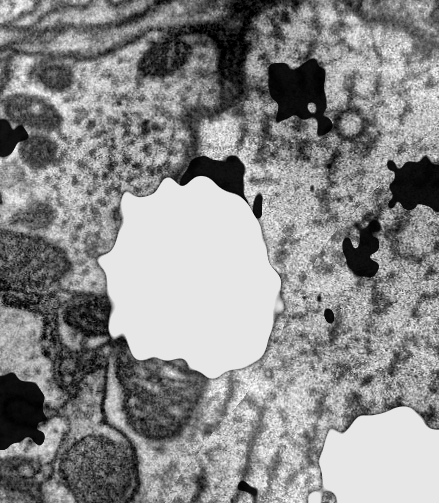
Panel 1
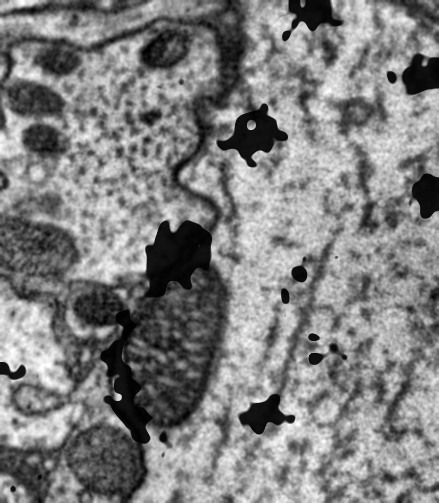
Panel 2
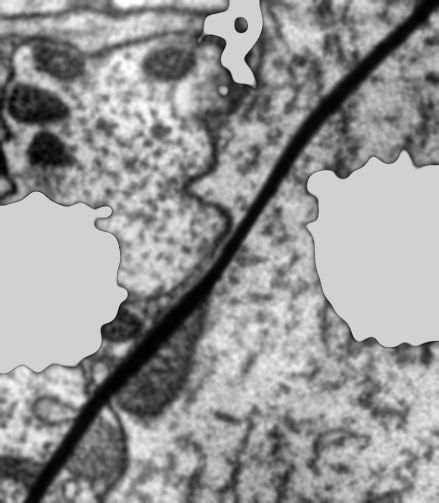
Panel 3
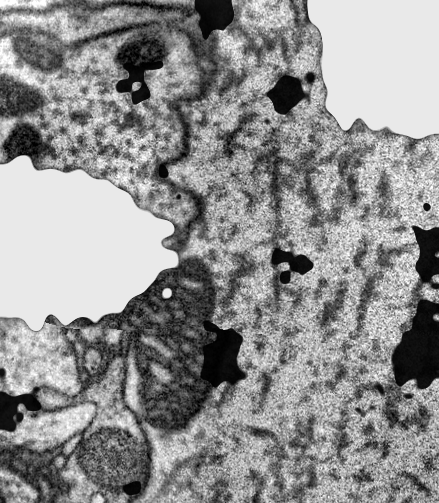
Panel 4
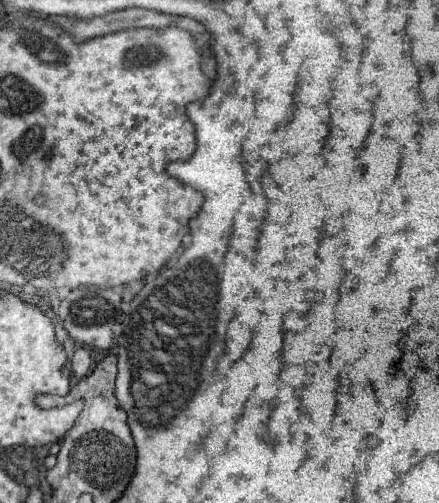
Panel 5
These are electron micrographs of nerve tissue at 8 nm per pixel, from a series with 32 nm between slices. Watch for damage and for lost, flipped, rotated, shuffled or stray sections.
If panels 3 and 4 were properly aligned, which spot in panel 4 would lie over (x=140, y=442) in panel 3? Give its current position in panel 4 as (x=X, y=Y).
(x=165, y=455)

